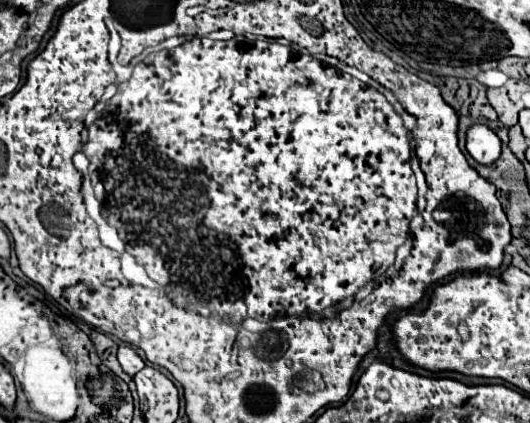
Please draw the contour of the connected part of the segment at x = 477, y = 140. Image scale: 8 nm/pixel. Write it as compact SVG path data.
M473 125L467 131L467 151L481 165L493 165L501 157L501 139L483 125Z

